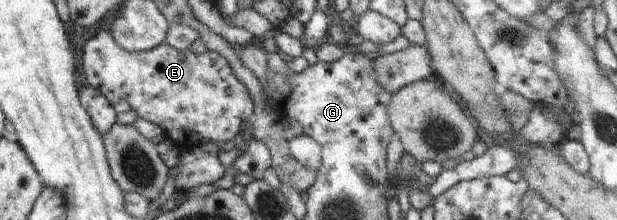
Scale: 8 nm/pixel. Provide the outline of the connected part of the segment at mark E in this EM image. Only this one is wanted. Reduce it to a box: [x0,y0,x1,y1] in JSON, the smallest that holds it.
[80,27,254,144]

